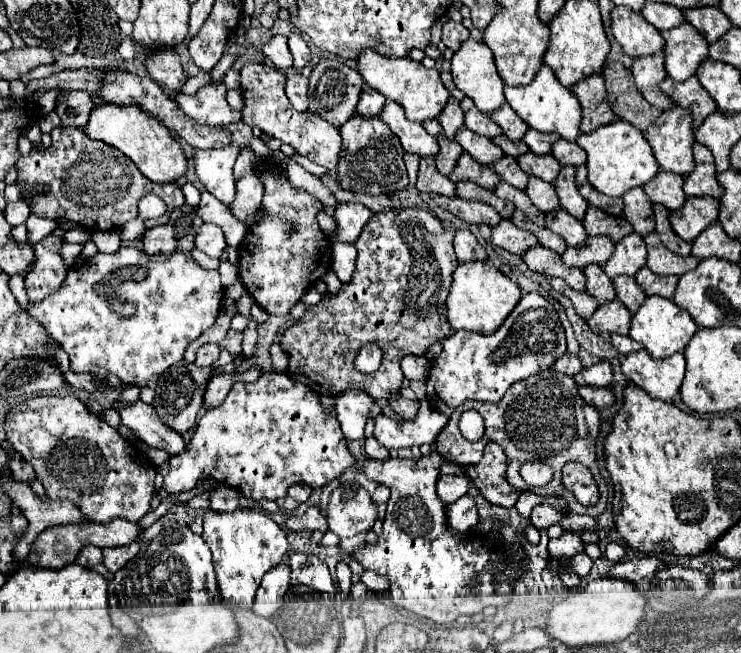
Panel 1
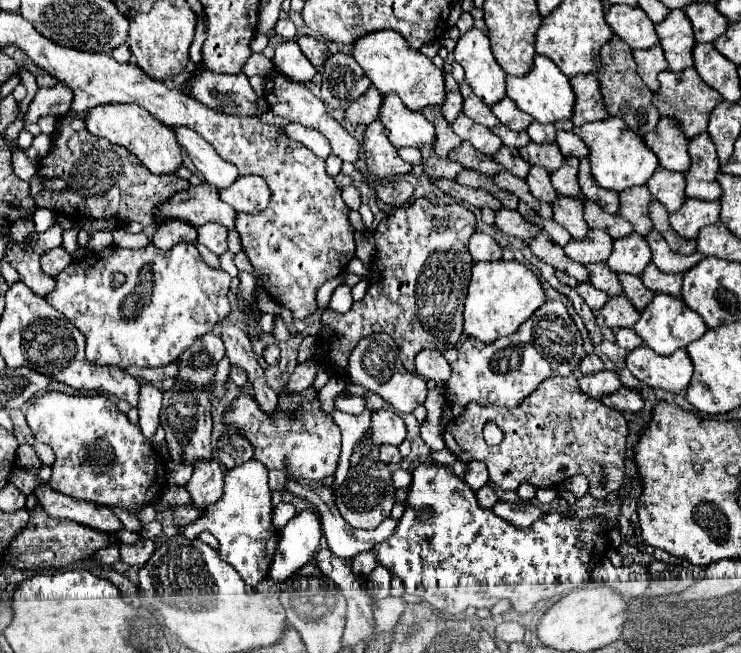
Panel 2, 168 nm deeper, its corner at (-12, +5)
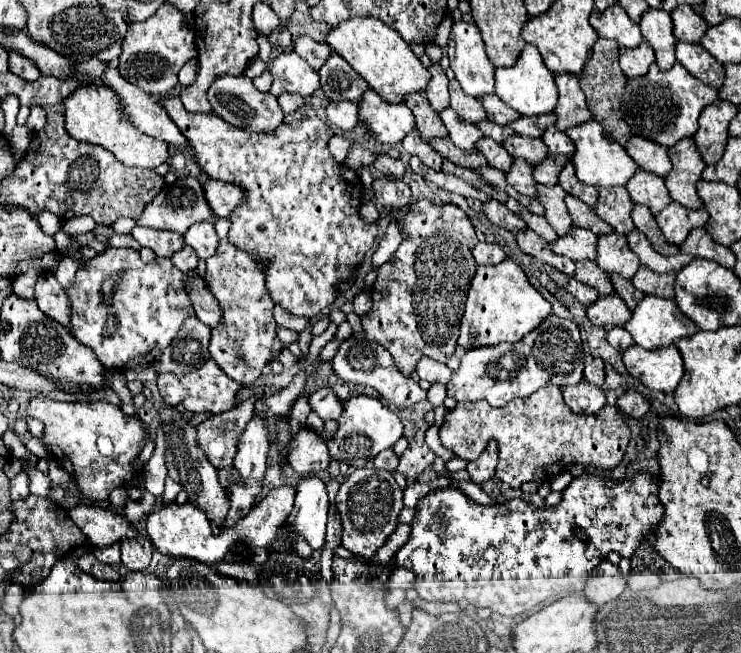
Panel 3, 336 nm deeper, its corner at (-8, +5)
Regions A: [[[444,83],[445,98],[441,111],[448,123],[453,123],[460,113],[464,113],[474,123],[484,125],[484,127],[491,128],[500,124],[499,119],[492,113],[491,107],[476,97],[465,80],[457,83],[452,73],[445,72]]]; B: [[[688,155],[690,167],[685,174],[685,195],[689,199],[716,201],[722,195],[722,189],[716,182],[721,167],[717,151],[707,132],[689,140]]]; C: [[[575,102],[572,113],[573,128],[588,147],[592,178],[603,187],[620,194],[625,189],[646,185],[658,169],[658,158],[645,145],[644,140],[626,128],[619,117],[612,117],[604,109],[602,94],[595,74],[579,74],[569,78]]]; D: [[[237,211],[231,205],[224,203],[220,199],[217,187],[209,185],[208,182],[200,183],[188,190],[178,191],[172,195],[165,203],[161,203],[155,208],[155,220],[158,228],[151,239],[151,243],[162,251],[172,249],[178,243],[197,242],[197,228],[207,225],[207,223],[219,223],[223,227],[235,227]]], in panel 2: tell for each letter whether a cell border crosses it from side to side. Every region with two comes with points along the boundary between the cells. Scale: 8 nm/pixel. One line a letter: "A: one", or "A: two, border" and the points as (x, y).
A: two, border (458, 83), (459, 93), (462, 97), (461, 110), (463, 112)
B: one
C: two, border (608, 115), (603, 119), (592, 120), (573, 126)
D: two, border (158, 226), (166, 220), (178, 219), (196, 228)

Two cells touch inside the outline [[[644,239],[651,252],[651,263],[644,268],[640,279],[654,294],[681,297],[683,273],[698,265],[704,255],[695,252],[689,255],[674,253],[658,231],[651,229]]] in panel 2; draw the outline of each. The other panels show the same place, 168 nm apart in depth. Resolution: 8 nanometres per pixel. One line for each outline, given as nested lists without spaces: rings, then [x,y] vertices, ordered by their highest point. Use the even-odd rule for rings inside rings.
[[[651,229],[644,236],[644,239],[646,239],[651,252],[651,262],[663,273],[686,273],[704,259],[704,255],[701,255],[700,252],[689,255],[674,253],[670,250],[670,246],[668,246],[664,237],[654,229]]]
[[[651,262],[642,271],[640,279],[643,281],[645,287],[654,292],[654,294],[681,297],[683,283],[683,274],[681,273],[663,273]]]

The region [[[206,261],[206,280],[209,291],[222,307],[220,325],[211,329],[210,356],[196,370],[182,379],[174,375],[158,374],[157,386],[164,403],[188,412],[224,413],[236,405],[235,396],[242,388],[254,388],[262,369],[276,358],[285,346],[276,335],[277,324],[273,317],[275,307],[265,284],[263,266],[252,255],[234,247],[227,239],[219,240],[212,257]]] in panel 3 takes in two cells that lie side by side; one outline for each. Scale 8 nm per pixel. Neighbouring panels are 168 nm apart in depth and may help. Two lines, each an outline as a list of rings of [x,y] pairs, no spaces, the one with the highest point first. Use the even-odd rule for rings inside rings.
[[[226,238],[219,240],[214,255],[205,261],[209,291],[220,302],[223,312],[220,325],[211,329],[211,359],[229,379],[241,387],[254,388],[264,366],[276,358],[285,346],[276,335],[277,324],[272,313],[275,304],[266,288],[263,266],[259,266],[257,259],[234,247]]]
[[[208,359],[196,370],[195,374],[190,374],[182,379],[177,379],[174,375],[158,374],[157,386],[160,391],[160,397],[164,403],[172,407],[180,407],[188,412],[210,414],[224,413],[233,409],[236,405],[235,396],[242,388],[240,384],[228,378],[224,371],[218,367],[214,359]]]

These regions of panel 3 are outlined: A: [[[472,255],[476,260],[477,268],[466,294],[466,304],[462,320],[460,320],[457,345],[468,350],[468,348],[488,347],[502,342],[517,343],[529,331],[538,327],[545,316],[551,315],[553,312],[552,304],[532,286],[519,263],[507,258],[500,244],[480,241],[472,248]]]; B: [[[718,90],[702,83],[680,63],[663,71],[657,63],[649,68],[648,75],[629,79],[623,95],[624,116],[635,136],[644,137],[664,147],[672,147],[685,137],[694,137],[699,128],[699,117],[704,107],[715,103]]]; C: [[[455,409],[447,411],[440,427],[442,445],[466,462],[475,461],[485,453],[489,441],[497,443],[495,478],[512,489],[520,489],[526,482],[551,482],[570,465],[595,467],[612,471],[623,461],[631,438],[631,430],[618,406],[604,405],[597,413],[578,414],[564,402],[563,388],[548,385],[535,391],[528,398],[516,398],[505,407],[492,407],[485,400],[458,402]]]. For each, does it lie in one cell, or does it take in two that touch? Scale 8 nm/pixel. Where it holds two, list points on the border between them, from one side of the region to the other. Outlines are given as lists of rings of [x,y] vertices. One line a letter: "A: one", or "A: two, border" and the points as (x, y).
A: two, border (506, 258), (495, 264), (477, 266)
B: one
C: one

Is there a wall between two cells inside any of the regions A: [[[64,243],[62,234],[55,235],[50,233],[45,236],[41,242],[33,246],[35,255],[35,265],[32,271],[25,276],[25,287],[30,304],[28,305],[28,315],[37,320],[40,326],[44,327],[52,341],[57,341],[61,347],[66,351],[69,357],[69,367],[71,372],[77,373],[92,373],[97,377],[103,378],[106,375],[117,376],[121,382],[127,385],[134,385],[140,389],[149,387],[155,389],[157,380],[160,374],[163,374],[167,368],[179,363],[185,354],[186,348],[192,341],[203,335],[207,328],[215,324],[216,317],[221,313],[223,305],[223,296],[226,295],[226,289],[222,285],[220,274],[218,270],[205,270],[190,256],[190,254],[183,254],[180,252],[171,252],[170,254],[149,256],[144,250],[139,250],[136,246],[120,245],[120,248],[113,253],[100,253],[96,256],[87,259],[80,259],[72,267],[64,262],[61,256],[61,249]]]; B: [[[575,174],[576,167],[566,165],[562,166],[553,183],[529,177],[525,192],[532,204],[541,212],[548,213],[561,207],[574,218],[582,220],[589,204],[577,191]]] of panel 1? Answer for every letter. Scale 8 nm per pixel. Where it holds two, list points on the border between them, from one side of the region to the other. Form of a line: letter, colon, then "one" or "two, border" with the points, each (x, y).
A: two, border (69, 267), (60, 286), (54, 292), (38, 302), (30, 303)
B: two, border (553, 183), (556, 197), (561, 206)

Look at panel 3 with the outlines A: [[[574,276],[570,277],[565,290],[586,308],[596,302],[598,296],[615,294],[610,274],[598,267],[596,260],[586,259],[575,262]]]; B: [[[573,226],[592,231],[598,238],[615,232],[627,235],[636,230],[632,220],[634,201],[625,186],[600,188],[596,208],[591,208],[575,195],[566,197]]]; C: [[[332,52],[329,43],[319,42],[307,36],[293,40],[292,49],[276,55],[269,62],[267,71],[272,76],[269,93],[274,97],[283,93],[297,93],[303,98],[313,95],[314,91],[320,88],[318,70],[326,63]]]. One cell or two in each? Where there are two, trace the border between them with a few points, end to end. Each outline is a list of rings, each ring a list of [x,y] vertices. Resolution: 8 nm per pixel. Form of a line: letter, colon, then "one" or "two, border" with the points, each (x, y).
A: two, border (573, 277), (594, 288), (599, 295)
B: two, border (594, 208), (593, 210), (612, 227), (613, 231)
C: two, border (291, 49), (304, 60), (317, 72)

